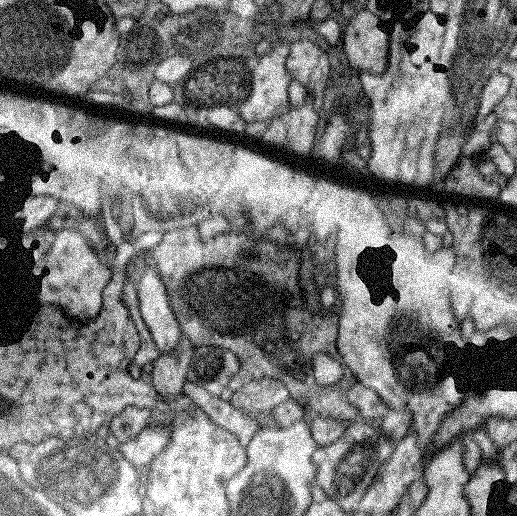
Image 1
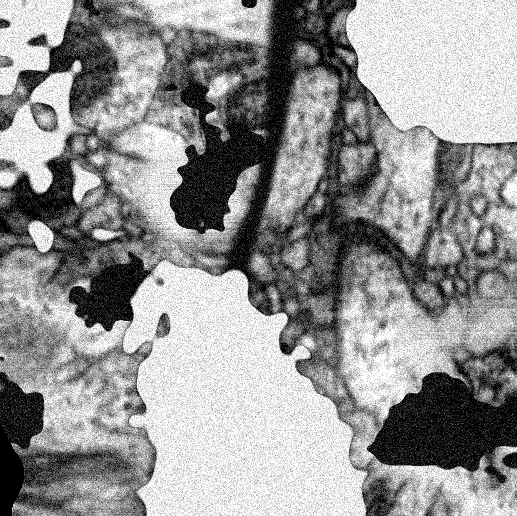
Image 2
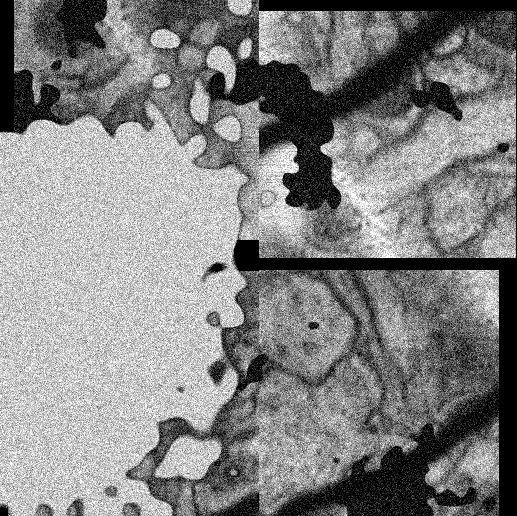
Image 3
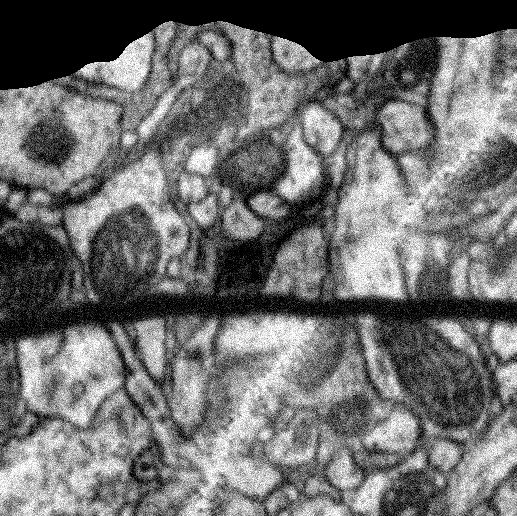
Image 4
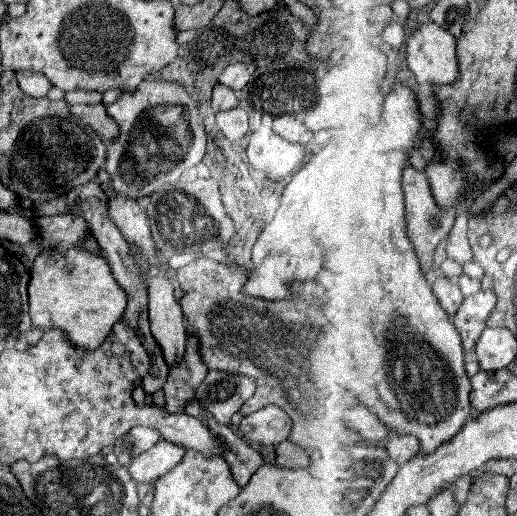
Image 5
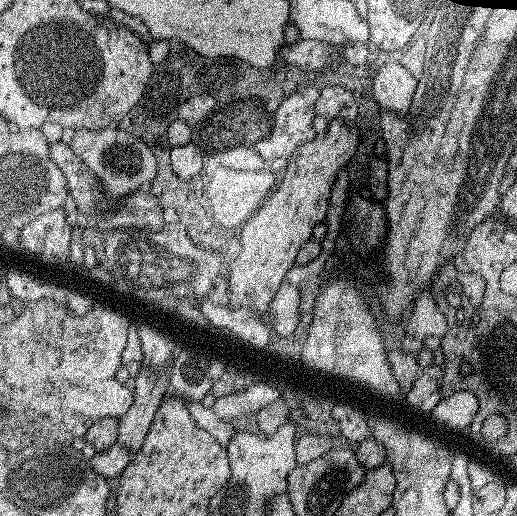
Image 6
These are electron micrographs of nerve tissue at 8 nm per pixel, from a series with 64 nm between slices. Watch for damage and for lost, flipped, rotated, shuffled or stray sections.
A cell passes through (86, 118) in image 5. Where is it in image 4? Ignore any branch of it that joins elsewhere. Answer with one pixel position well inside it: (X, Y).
(29, 213)

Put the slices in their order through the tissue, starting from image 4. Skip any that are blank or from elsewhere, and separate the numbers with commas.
4, 3, 5, 1, 6, 2

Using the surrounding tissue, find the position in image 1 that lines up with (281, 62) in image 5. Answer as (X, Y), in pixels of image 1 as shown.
(217, 51)

